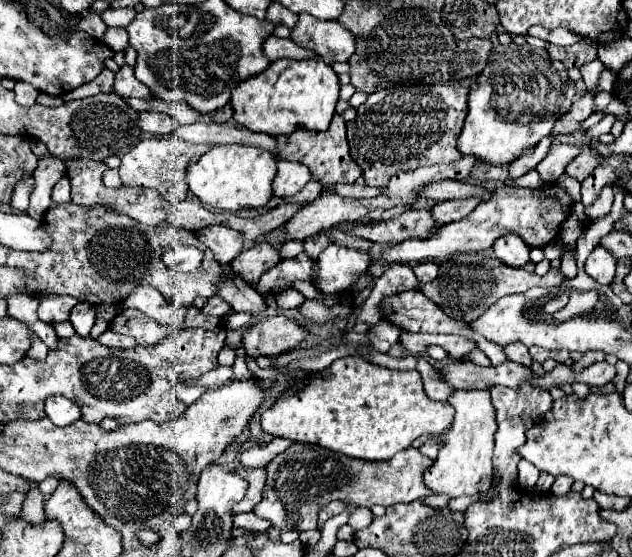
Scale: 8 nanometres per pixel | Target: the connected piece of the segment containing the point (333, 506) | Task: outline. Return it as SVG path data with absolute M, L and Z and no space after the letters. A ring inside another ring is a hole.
M334 500L334 502L330 502L330 504L326 504L326 506L322 506L320 508L320 514L318 514L318 526L322 528L324 526L324 522L328 520L328 518L332 518L332 516L336 516L336 514L340 514L342 510L344 510L344 502L340 502L340 500Z

